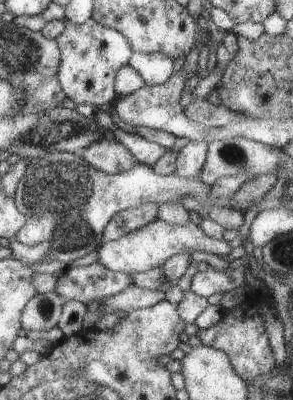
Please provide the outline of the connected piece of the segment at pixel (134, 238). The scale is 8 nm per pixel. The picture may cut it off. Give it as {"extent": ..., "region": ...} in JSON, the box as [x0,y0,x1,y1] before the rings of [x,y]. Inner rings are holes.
{"extent":[98,218,232,275],"region":[[[157,218],[148,225],[125,234],[124,237],[114,241],[105,241],[98,250],[98,263],[108,267],[109,270],[124,272],[132,275],[142,273],[146,270],[156,269],[163,266],[170,258],[176,254],[185,254],[185,250],[201,250],[211,252],[217,256],[227,256],[232,250],[231,244],[224,239],[214,239],[203,228],[192,221],[183,225],[174,225]]]}

